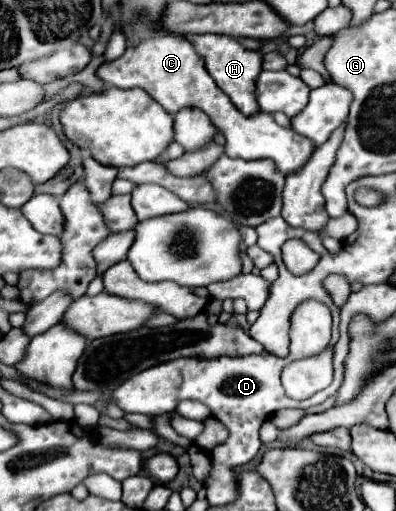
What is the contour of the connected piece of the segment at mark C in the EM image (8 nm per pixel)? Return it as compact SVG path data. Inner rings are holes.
M155 36L137 44L127 40L125 54L117 60L105 62L97 70L97 76L107 86L143 88L153 100L157 100L171 114L175 114L183 106L203 110L211 118L215 128L223 132L225 136L223 148L225 154L231 158L273 160L275 168L279 168L283 176L289 176L293 172L299 172L315 152L315 144L311 144L311 140L299 136L291 128L281 128L279 124L275 124L271 114L259 112L255 116L243 116L227 98L227 94L223 94L221 88L217 88L217 84L205 70L203 58L195 52L195 46L185 38Z

